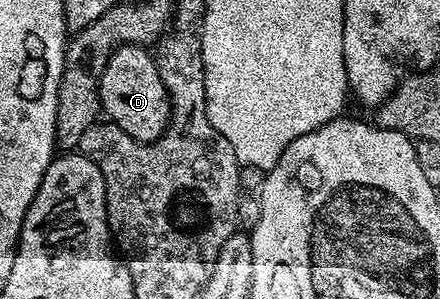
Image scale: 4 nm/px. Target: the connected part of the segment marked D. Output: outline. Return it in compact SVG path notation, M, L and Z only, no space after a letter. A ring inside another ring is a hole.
M144 45L118 46L109 57L99 80L99 100L104 117L118 126L136 142L154 142L165 135L169 127L169 90L159 76L157 59Z

